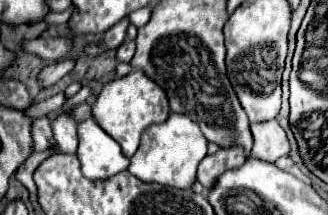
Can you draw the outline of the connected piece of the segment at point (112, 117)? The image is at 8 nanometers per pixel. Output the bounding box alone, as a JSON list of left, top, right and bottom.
[92,71,170,157]

